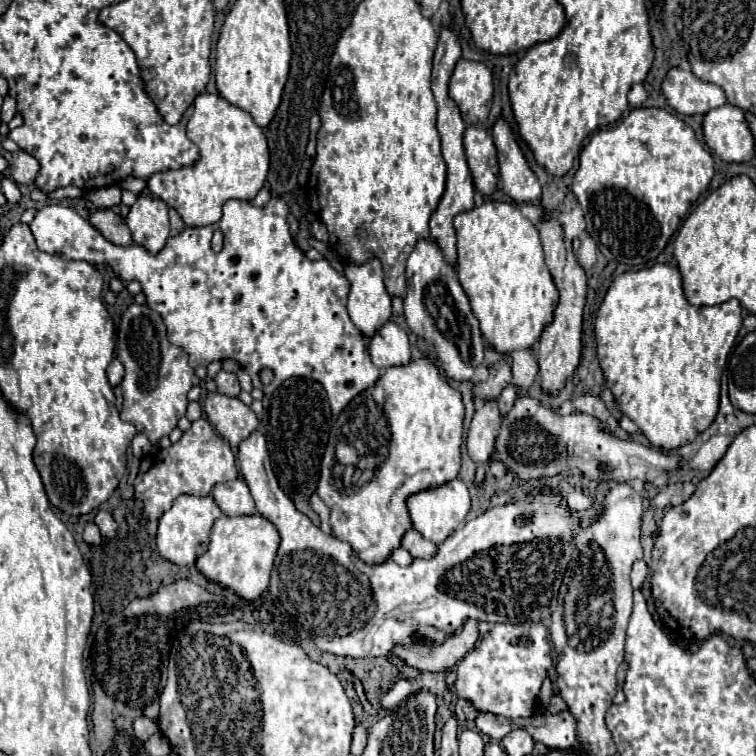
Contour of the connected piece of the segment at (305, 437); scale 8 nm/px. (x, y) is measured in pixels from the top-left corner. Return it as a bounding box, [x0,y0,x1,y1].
[262,377,332,527]

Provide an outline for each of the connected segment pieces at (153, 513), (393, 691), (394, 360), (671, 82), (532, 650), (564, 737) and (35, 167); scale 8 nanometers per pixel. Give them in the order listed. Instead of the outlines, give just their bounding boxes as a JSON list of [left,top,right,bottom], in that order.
[[134,419,238,519],[380,679,412,709],[368,321,410,369],[662,67,726,115],[456,621,552,719],[528,711,582,753],[4,151,40,185]]

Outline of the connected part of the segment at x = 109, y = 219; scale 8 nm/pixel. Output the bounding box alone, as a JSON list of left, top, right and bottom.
[90,209,134,247]

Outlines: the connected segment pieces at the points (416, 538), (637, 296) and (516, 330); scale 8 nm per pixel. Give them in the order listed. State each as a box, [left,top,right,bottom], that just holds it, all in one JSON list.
[[402,527,436,557],[594,263,740,449],[454,199,558,353]]

